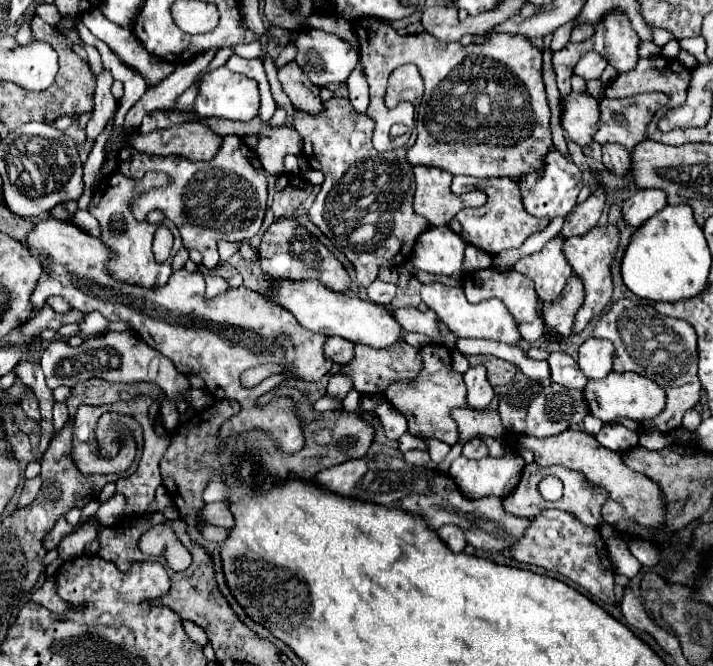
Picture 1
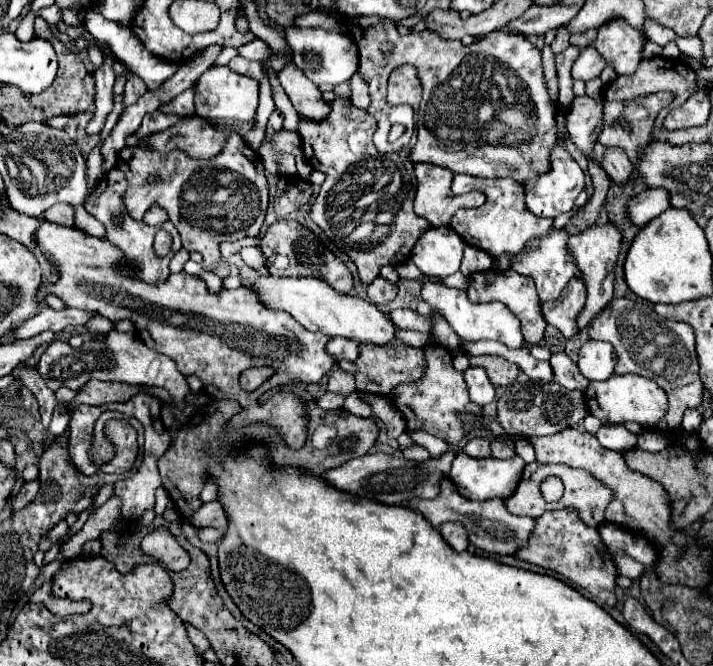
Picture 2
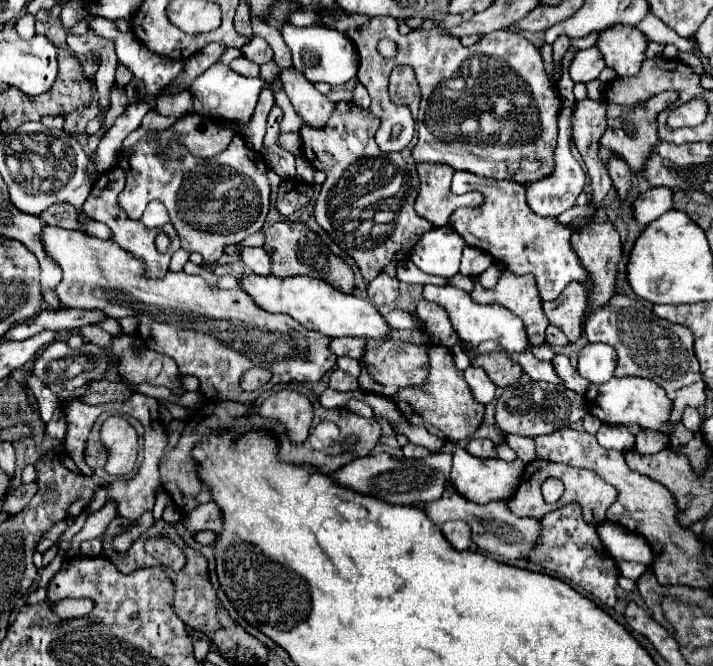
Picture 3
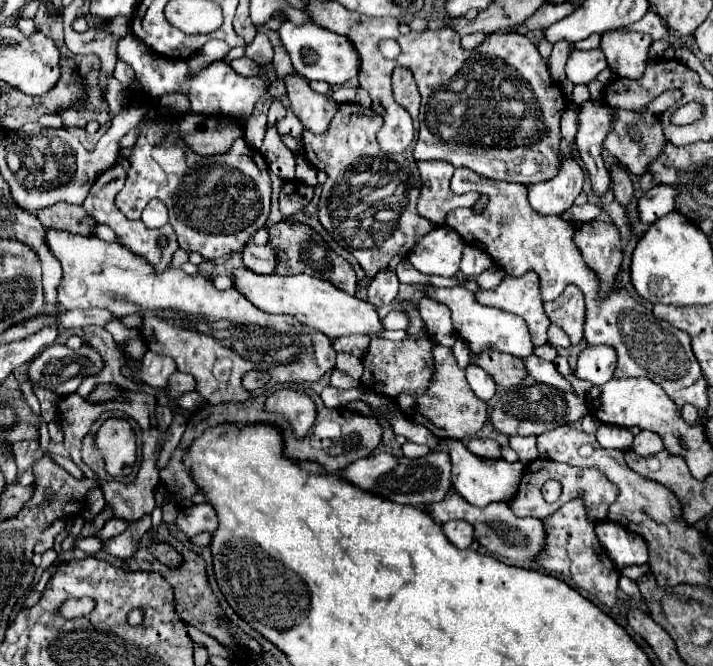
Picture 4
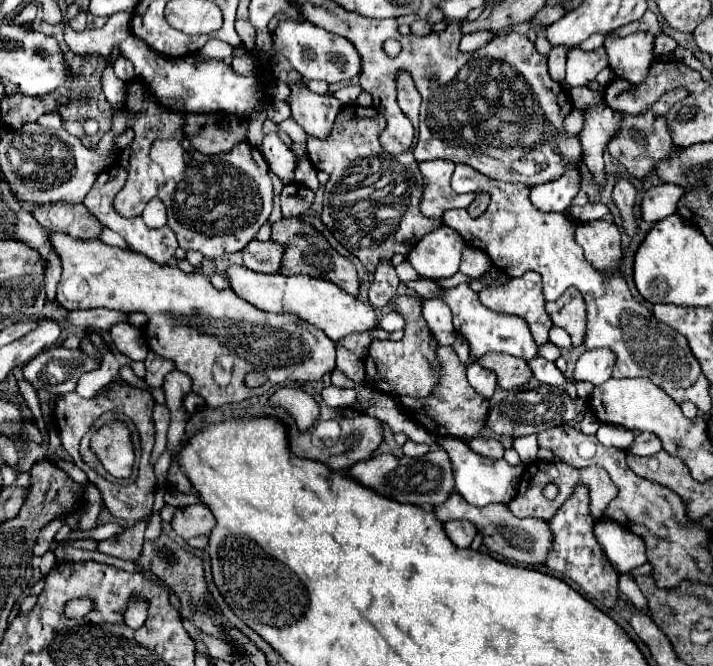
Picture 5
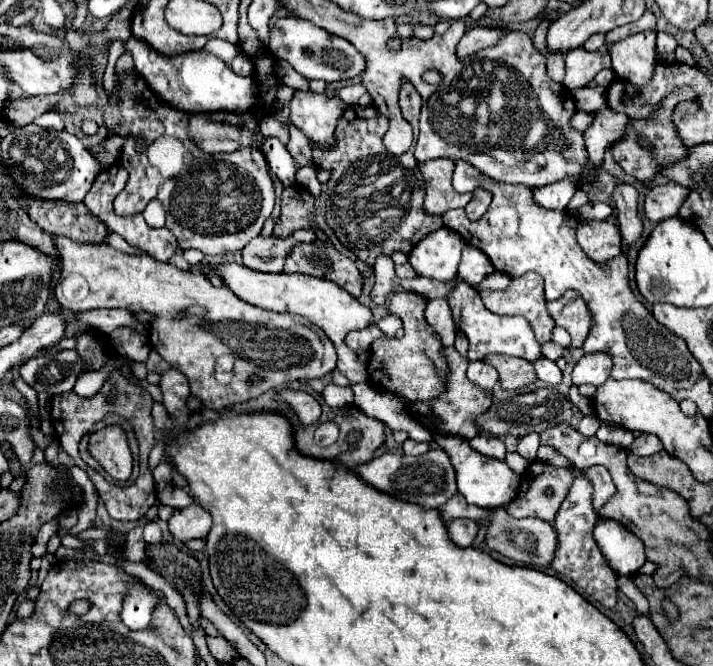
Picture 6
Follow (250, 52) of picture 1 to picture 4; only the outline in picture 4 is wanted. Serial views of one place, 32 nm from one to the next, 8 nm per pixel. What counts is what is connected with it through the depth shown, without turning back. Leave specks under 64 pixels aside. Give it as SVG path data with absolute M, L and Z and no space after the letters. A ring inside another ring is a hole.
M258 34L254 38L254 42L246 48L246 54L258 62L258 64L270 64L272 62L272 56L274 56L274 50L272 50L272 44L270 40L264 36L264 34Z

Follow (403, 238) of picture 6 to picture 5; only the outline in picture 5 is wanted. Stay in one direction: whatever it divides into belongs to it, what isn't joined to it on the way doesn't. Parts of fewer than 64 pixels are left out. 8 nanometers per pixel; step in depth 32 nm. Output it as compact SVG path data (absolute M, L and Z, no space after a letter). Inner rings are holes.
M346 106L326 140L308 136L310 162L330 174L324 190L322 220L370 272L376 270L382 258L390 260L394 254L408 254L420 238L442 226L442 220L426 218L420 212L424 180L412 150L392 156L382 150L378 136L386 128L386 118L374 108Z

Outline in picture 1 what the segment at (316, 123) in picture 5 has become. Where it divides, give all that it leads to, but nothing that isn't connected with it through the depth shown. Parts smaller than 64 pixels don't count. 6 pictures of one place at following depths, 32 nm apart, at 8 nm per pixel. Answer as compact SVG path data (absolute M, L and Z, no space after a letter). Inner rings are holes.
M288 62L286 66L282 66L278 70L278 78L296 110L312 114L312 116L318 116L318 112L324 110L324 104L320 100L320 88L314 86L304 76L304 72L298 64Z

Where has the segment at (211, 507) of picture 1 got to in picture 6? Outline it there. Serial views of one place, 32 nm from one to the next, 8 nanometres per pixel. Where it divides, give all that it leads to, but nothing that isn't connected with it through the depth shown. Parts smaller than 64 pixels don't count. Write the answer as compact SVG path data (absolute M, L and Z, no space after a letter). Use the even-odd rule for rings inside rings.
M198 504L174 510L168 520L168 530L178 542L186 542L192 538L206 538L210 526L212 526L212 516Z

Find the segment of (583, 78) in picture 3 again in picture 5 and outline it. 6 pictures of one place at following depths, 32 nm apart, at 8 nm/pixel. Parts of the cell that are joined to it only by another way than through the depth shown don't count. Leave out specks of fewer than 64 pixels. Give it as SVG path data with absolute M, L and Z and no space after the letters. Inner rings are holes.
M572 48L566 60L566 84L568 86L586 86L596 78L596 74L608 68L608 54L604 48L586 52L582 48Z

